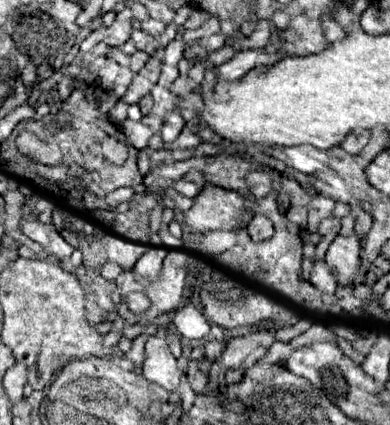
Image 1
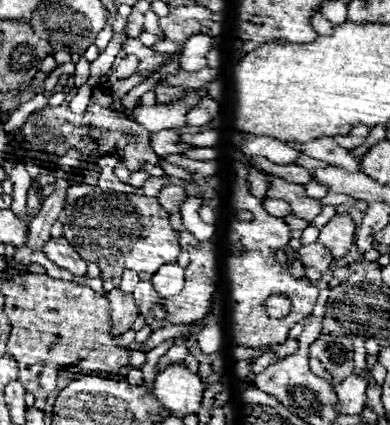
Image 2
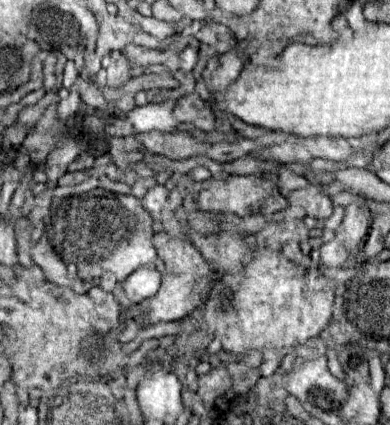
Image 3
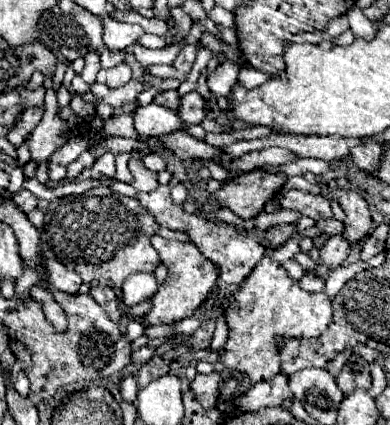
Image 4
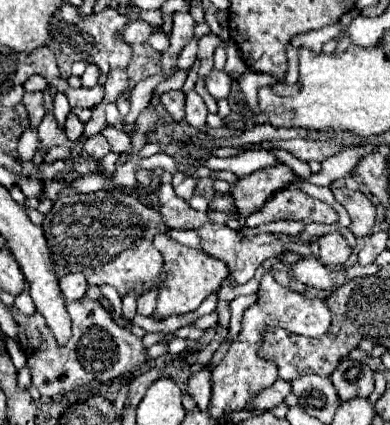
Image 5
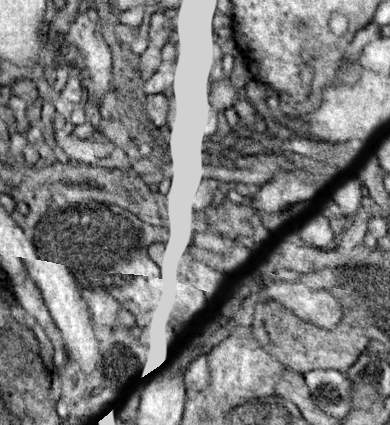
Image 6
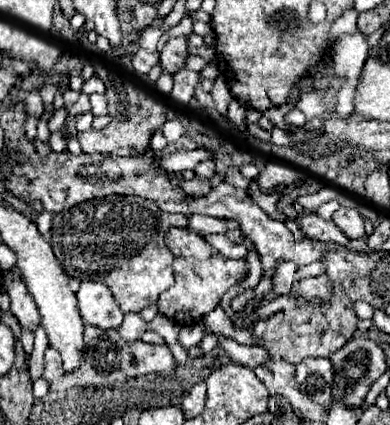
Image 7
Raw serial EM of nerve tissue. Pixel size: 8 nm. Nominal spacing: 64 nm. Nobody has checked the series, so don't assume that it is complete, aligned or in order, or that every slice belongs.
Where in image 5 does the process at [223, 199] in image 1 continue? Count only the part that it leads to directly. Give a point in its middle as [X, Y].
[250, 194]

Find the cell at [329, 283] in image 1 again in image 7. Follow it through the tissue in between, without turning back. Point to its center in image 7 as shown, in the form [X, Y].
[348, 219]

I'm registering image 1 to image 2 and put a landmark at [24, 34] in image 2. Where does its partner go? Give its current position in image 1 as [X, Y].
[5, 50]

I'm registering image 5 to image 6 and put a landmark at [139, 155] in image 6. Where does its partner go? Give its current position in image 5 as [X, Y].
[156, 148]

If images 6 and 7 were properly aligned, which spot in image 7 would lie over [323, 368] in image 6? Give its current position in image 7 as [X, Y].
[313, 356]

